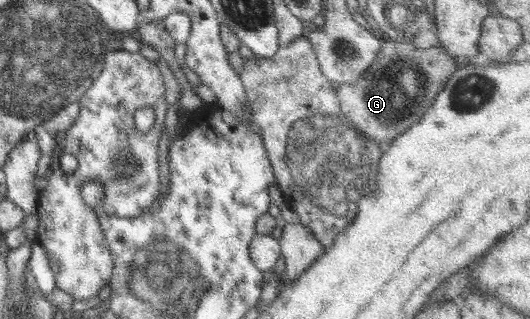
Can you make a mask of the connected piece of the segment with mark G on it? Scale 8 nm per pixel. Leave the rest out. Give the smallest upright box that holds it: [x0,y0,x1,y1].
[335,37,458,152]

